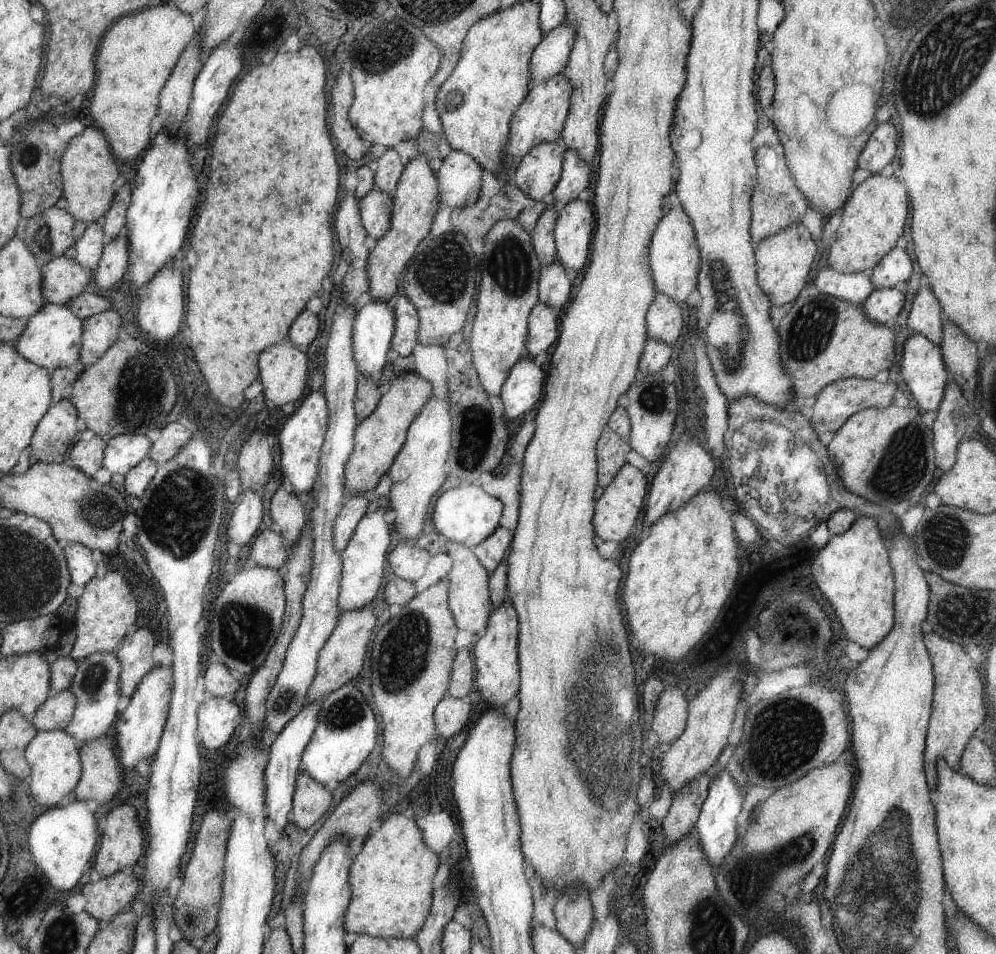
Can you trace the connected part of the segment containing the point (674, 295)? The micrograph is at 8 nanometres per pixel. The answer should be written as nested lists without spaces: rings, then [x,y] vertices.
[[[680,206],[670,210],[670,214],[666,214],[666,218],[659,222],[649,247],[649,264],[658,293],[668,295],[678,303],[686,303],[697,289],[697,278],[701,273],[701,250],[693,222]]]

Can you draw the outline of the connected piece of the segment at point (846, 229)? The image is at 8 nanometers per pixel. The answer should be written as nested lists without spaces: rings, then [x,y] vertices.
[[[871,175],[860,184],[842,210],[842,224],[836,242],[828,252],[830,267],[842,273],[870,273],[896,247],[908,220],[908,194],[902,182],[892,176]]]

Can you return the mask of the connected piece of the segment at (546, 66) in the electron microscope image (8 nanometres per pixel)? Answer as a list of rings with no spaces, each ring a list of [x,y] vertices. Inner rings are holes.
[[[568,21],[546,34],[541,45],[534,50],[530,71],[532,79],[548,81],[565,69],[576,40],[576,30]]]

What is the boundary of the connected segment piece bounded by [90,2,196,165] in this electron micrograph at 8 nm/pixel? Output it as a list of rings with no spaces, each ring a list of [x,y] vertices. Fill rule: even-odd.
[[[167,2],[118,20],[114,30],[102,38],[90,114],[105,132],[110,150],[123,164],[138,162],[150,146],[150,122],[159,114],[160,90],[172,77],[194,34],[192,18]]]

